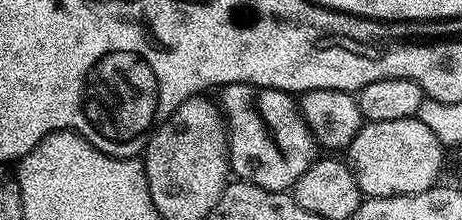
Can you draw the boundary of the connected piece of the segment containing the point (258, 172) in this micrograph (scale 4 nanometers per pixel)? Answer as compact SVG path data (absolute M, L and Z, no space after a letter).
M234 82L230 86L223 86L220 94L220 108L228 127L231 171L241 181L251 182L265 190L289 191L316 160L316 143L295 95L287 94L285 90L250 86L247 82Z

